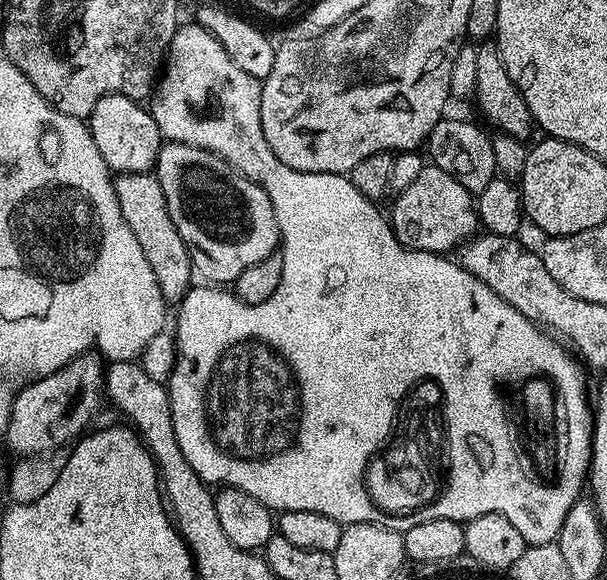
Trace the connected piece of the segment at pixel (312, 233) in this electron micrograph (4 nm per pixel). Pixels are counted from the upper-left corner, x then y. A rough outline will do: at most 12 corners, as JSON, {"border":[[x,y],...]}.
{"border":[[181,23],[161,137],[270,198],[282,282],[189,287],[166,383],[209,486],[551,544],[500,389],[581,368],[286,166]]}

